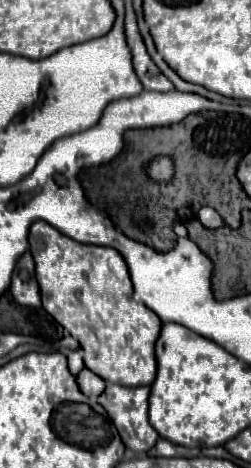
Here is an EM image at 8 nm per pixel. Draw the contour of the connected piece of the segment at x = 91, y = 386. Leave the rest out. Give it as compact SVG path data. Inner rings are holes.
M84 368L84 370L78 374L76 380L78 380L80 390L82 390L86 396L98 398L98 396L106 390L106 382L104 382L100 376L96 376L94 372L90 372L88 368Z

